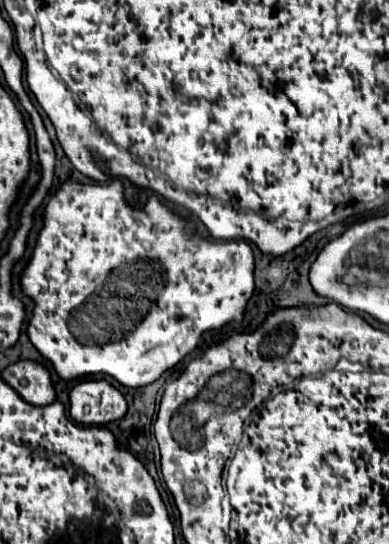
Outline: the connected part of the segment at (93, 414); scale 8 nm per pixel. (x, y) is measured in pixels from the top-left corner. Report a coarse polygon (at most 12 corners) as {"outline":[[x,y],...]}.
{"outline":[[105,379],[77,383],[69,415],[105,425],[127,411],[123,393]]}

